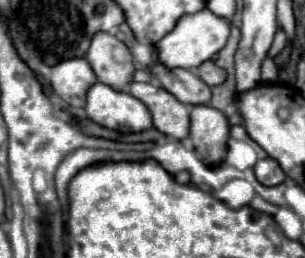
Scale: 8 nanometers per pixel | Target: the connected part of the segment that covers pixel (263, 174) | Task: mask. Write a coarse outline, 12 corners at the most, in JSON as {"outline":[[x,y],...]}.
{"outline":[[274,158],[258,160],[254,166],[258,182],[278,186],[286,180]]}

